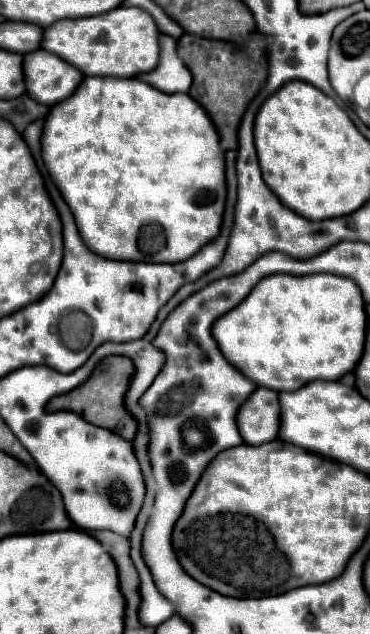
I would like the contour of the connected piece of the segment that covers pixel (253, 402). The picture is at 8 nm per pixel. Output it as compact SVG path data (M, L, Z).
M256 388L246 402L242 402L236 422L238 432L246 444L272 442L278 434L278 392L268 388Z

